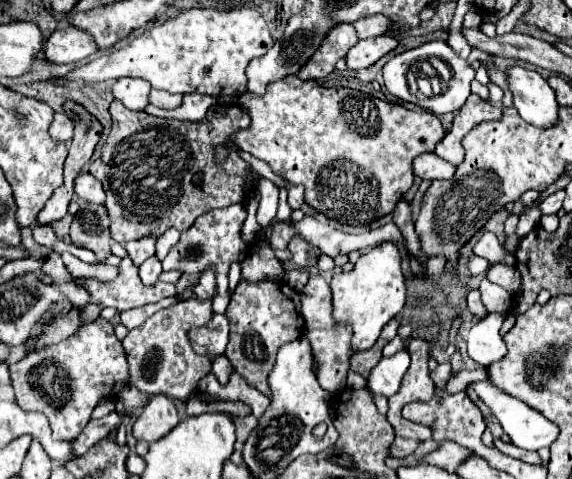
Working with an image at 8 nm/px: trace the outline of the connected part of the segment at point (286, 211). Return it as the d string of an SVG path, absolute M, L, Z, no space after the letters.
M278 188L278 190L280 190L278 212L276 212L276 216L274 216L272 224L268 226L268 230L272 230L272 226L274 226L276 222L284 222L284 220L286 220L286 218L290 218L290 214L292 214L292 210L290 210L290 206L288 206L288 202L286 202L286 188Z

